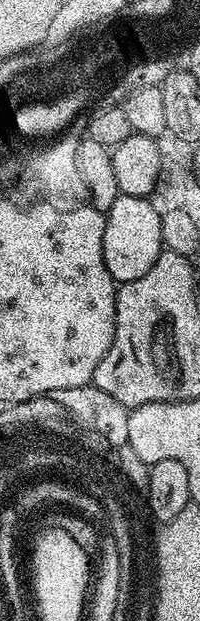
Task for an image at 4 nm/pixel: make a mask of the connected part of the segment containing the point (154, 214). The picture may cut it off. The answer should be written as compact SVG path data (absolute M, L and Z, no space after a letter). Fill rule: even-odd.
M118 195L115 205L111 205L105 217L103 229L103 261L107 265L107 273L111 273L113 282L120 285L130 283L161 256L163 250L163 229L161 228L161 211L149 197L131 197Z

